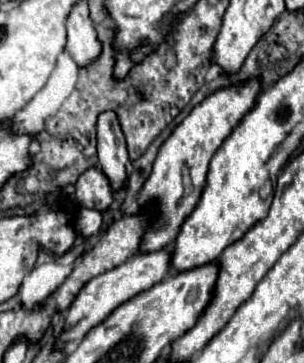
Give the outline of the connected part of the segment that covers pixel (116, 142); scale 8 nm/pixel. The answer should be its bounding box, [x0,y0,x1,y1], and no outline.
[98,111,128,191]

